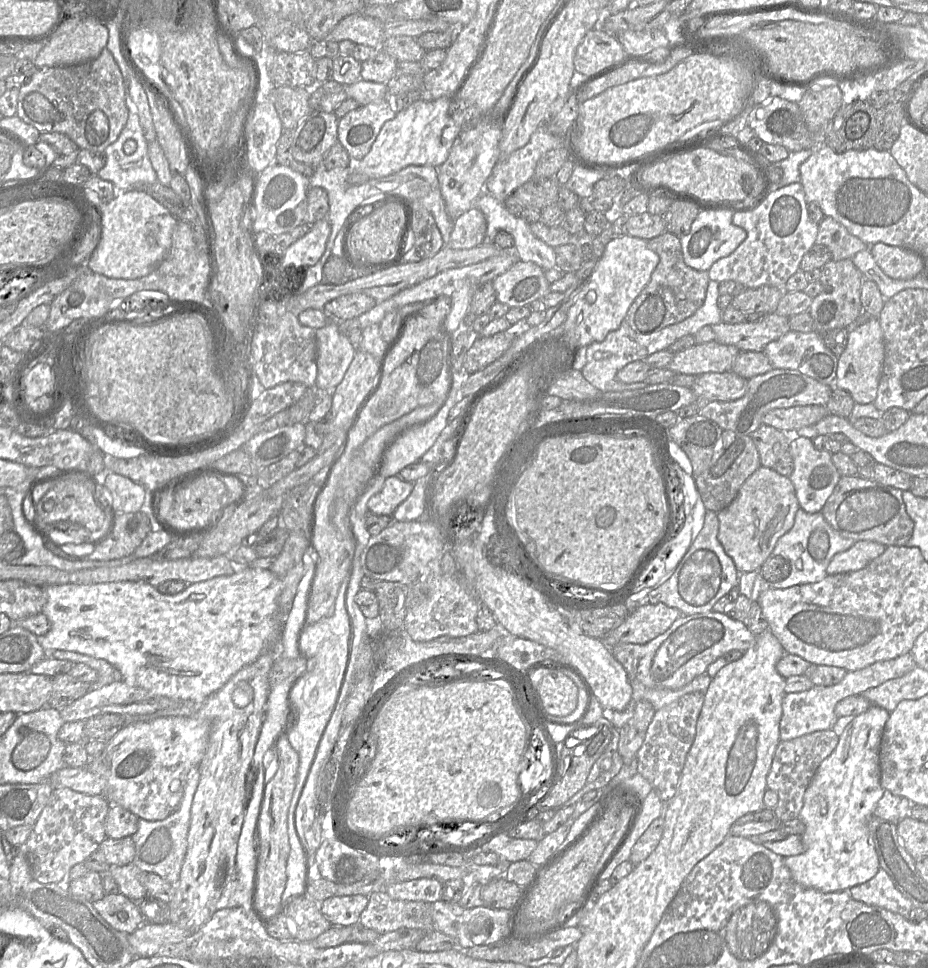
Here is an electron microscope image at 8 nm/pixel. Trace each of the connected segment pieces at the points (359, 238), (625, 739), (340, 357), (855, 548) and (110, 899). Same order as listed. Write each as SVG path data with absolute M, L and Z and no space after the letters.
M389 203L356 221L346 236L347 258L350 261L372 264L396 258L401 249L407 217L402 206Z
M633 699L623 711L605 711L604 717L608 720L610 717L611 723L619 732L617 751L623 758L623 764L635 759L654 713L650 702L635 702Z
M331 320L315 332L317 378L314 386L332 396L352 362L356 348L340 333L337 320Z
M856 541L848 550L837 553L827 566L828 575L857 571L867 566L886 550L886 546L873 541Z
M120 892L105 894L92 906L106 923L126 935L132 934L145 923L137 903Z

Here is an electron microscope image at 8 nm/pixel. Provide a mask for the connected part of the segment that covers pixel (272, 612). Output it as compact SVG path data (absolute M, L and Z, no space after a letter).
M250 566L248 567L238 567L239 569L233 575L230 576L220 576L215 577L207 581L198 582L189 585L184 591L176 595L164 595L158 591L158 589L148 583L145 582L130 582L130 581L121 581L121 582L110 582L110 583L97 583L97 584L86 584L86 585L77 585L77 584L63 584L63 585L53 585L45 588L47 601L42 609L42 613L46 615L50 622L49 631L42 636L38 637L38 641L42 648L48 653L53 650L67 650L73 651L80 654L88 655L97 659L102 659L107 661L116 667L121 675L123 680L134 687L140 687L145 690L148 690L152 693L162 695L165 697L169 697L172 699L178 699L183 702L193 702L197 705L202 704L207 698L216 693L219 689L221 689L238 671L240 671L246 665L254 662L261 654L266 653L270 649L279 649L279 657L280 657L280 646L281 646L281 627L278 625L276 621L276 611L278 604L278 597L282 591L282 582L281 580L270 570L268 569L255 569Z

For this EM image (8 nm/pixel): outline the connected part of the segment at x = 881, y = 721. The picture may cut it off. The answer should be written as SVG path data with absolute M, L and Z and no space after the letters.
M872 705L866 712L856 716L846 726L839 736L836 748L820 763L810 781L798 816L805 825L805 831L801 835L805 850L796 856L784 857L793 879L800 885L822 892L849 890L872 879L880 869L867 823L884 794L880 784L879 750L889 714L884 708Z

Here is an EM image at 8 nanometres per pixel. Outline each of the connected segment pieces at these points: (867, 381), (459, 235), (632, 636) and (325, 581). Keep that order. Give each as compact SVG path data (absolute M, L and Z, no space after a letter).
M870 318L848 333L845 350L838 357L834 386L849 392L855 403L873 403L877 397L884 357L884 336L880 322L877 318Z
M476 207L470 208L454 221L449 247L468 249L485 242L487 223L484 214Z
M663 603L642 605L603 641L610 648L618 643L646 644L666 632L680 616L682 613L678 609Z
M441 296L423 307L418 313L409 316L402 337L385 360L379 388L360 407L359 417L355 418L355 422L348 430L346 441L333 461L334 465L329 480L319 493L313 507L311 526L313 526L314 534L310 538L310 546L318 556L318 563L308 602L306 625L299 637L299 648L306 662L306 668L291 693L293 729L284 732L279 741L275 743L273 755L277 760L277 768L272 779L264 786L257 822L260 860L256 907L268 919L285 912L289 902L297 897L296 879L301 878L303 853L306 851L296 832L295 809L313 764L318 744L336 706L349 661L352 627L345 606L345 597L356 548L356 539L349 520L350 510L375 476L383 452L388 445L408 428L425 423L434 417L447 399L449 378L446 332L443 330L443 321L450 309L451 297Z

